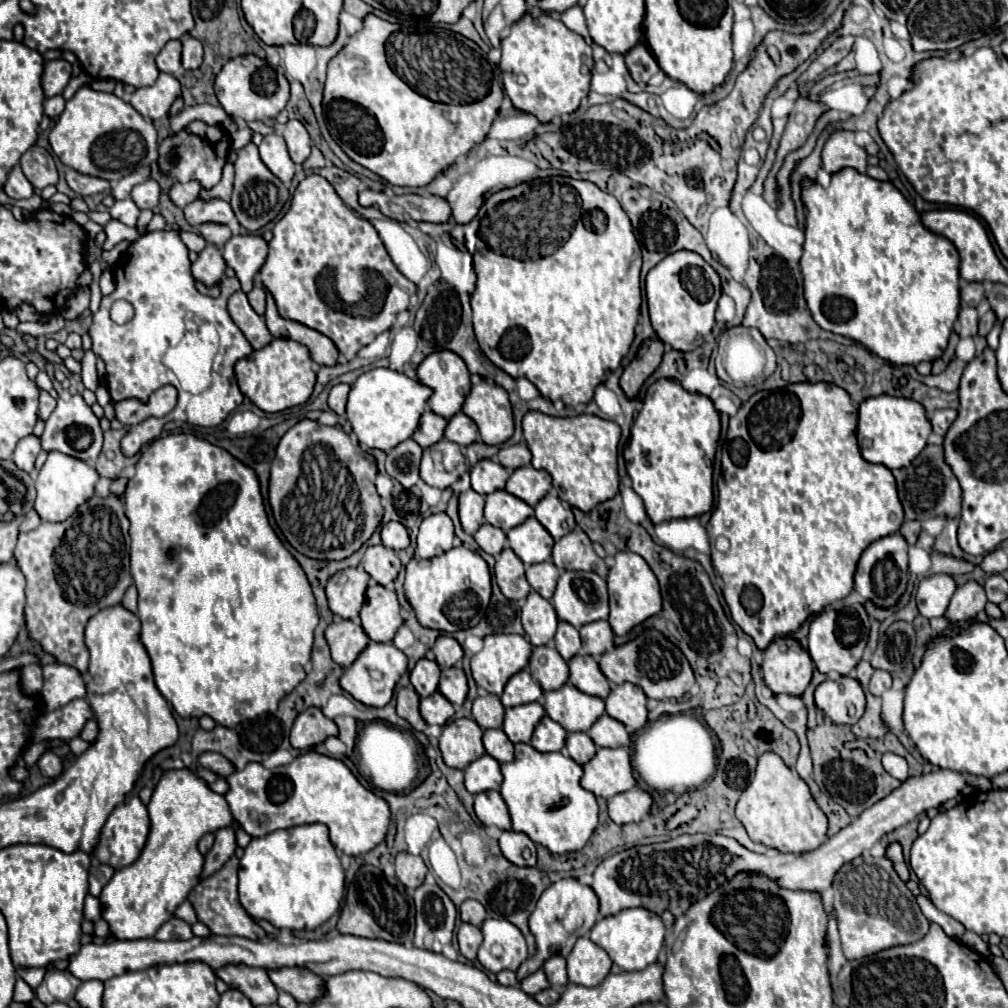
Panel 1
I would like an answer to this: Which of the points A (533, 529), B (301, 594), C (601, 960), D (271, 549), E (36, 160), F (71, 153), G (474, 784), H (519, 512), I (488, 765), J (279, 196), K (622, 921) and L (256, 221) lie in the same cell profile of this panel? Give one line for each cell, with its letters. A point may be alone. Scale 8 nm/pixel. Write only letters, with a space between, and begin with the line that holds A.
A
B D
C
E
F
G I
H
J L
K

